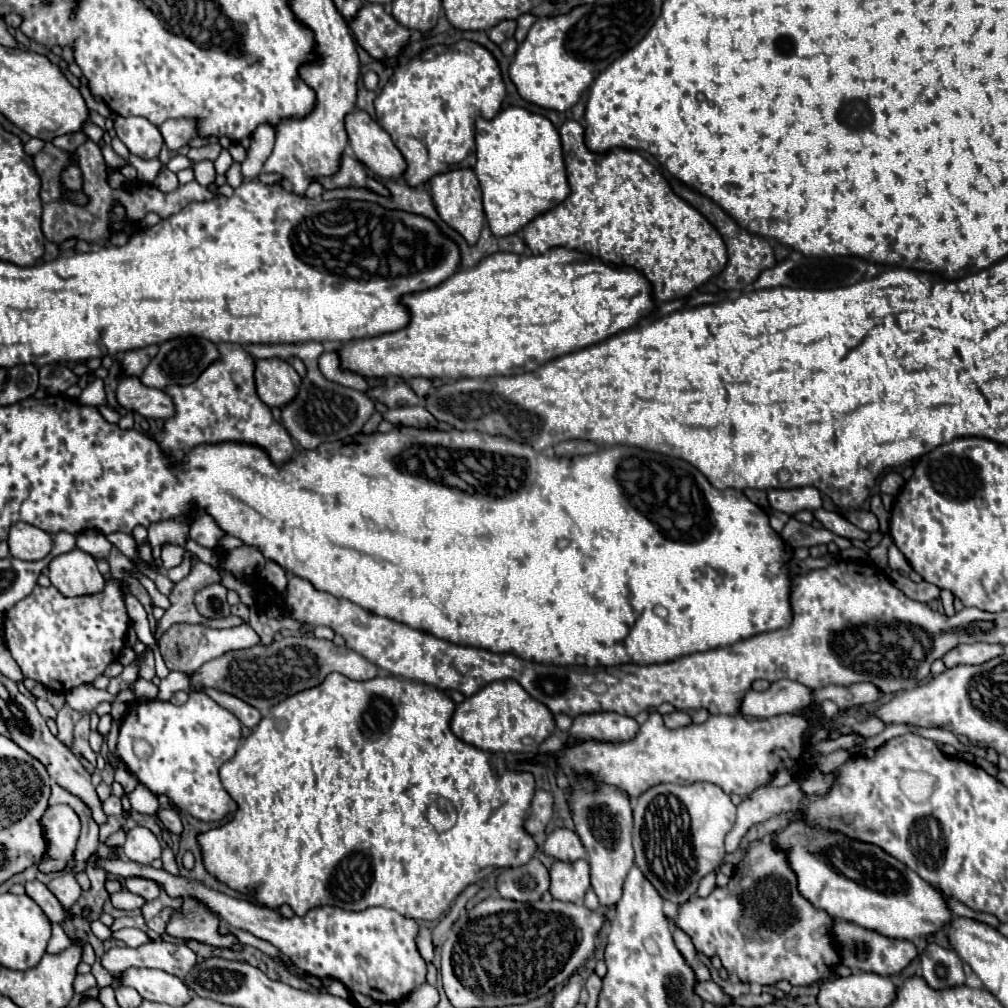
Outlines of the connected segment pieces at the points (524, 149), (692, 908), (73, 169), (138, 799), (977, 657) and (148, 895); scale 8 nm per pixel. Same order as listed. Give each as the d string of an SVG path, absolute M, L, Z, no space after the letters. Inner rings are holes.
M507 107L493 119L476 119L475 132L475 173L483 191L485 215L495 237L515 233L569 195L561 137L547 117L523 107Z
M753 841L749 845L745 859L739 863L727 887L715 887L715 891L707 899L693 897L679 907L677 925L693 939L697 951L705 953L707 957L719 955L723 967L735 971L737 977L745 983L771 985L787 979L791 985L811 985L819 979L827 979L831 975L829 965L841 961L829 937L831 917L823 909L815 909L807 899L799 895L797 877L787 865L785 851L775 851L771 845L763 845L759 841ZM781 929L785 929L783 935L779 933ZM779 947L791 949L791 957L785 959L785 963L777 959Z
M69 165L69 169L61 173L61 181L65 181L65 189L73 189L73 193L77 193L77 189L81 189L81 169L77 169L77 165Z
M137 785L135 791L129 795L129 801L131 801L131 807L139 813L147 813L147 815L153 815L159 807L157 803L157 797L143 785Z
M971 643L971 645L959 645L955 649L951 649L945 657L943 663L947 669L955 667L955 665L981 665L987 663L989 659L995 659L1003 653L1001 645L991 645L991 643Z
M127 877L127 889L131 893L137 893L137 895L145 897L147 901L157 899L159 891L161 891L161 887L155 881L149 881L145 877Z

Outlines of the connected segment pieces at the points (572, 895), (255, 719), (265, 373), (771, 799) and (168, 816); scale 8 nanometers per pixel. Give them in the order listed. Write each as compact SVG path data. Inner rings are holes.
M583 859L573 863L555 861L549 869L549 877L549 893L553 899L581 903L585 891L589 889L589 863Z
M207 689L207 695L213 697L221 707L229 709L243 725L247 725L247 727L251 727L251 729L261 721L261 713L259 713L257 709L253 709L251 705L245 705L245 701L233 697L233 695L229 695L229 693L221 693L221 691L217 691L217 689Z
M257 359L255 361L255 389L263 403L269 407L281 407L297 395L301 377L283 359Z
M791 781L785 787L761 785L749 797L745 797L743 803L737 807L735 827L731 829L731 833L725 839L727 853L733 853L739 847L743 835L749 831L751 825L767 821L769 817L779 815L779 813L801 809L805 797L807 797L807 793L801 791L801 785L797 781Z
M163 809L163 811L159 811L159 813L157 813L157 817L159 817L159 821L163 821L163 825L165 825L171 833L181 835L183 825L181 825L179 815L177 815L173 809Z

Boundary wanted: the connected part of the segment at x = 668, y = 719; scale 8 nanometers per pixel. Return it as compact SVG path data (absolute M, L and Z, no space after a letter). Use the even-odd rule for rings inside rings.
M673 711L669 715L663 715L663 723L669 727L669 729L677 729L677 727L685 727L691 723L691 717L683 711Z

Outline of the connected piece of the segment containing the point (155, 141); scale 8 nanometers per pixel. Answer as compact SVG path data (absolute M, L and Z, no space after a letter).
M115 117L113 121L117 137L127 145L127 149L141 159L155 159L163 147L159 129L145 121L145 117Z

